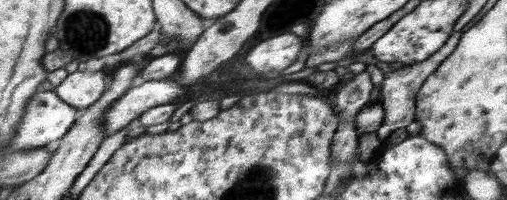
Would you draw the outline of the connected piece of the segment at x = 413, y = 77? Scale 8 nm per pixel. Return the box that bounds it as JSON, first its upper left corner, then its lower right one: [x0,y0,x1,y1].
[375,30,463,142]

